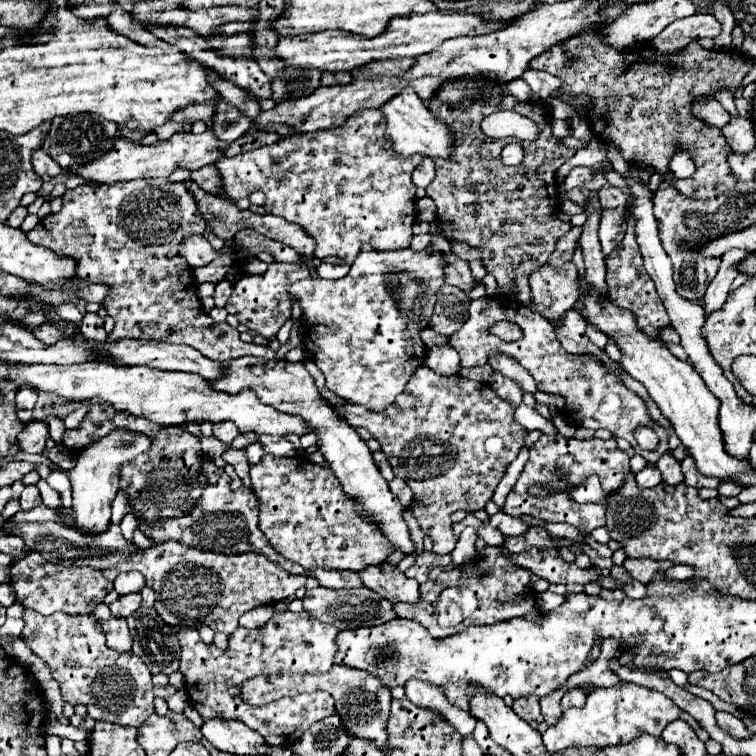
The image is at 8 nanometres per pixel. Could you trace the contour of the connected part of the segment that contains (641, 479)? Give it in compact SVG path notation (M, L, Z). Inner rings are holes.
M647 464L641 472L637 472L635 478L637 478L637 484L641 488L653 488L653 486L661 484L661 474L659 474L655 464Z

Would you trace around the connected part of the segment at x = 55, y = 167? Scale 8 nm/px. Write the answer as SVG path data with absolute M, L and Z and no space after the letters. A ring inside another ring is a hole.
M37 150L35 154L33 154L33 168L35 168L35 172L39 172L41 176L59 176L63 170L61 170L61 166L51 158L51 156L47 156L43 150Z

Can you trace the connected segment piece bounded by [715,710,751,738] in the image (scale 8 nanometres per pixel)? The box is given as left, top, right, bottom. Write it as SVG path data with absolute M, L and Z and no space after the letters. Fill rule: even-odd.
M717 712L717 722L719 722L719 726L723 728L723 730L727 730L731 736L735 736L735 738L749 738L751 736L751 732L747 732L745 730L745 726L743 726L743 722L737 718L737 716L733 716L733 714L727 714L727 712Z

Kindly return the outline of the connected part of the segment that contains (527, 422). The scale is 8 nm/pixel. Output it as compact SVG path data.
M521 404L519 408L517 408L517 416L515 416L515 422L521 422L521 426L525 426L527 430L541 430L541 432L555 432L555 426L553 426L553 422L549 422L549 420L545 420L543 416L539 416L533 408L529 408L529 406L525 406L525 404Z

